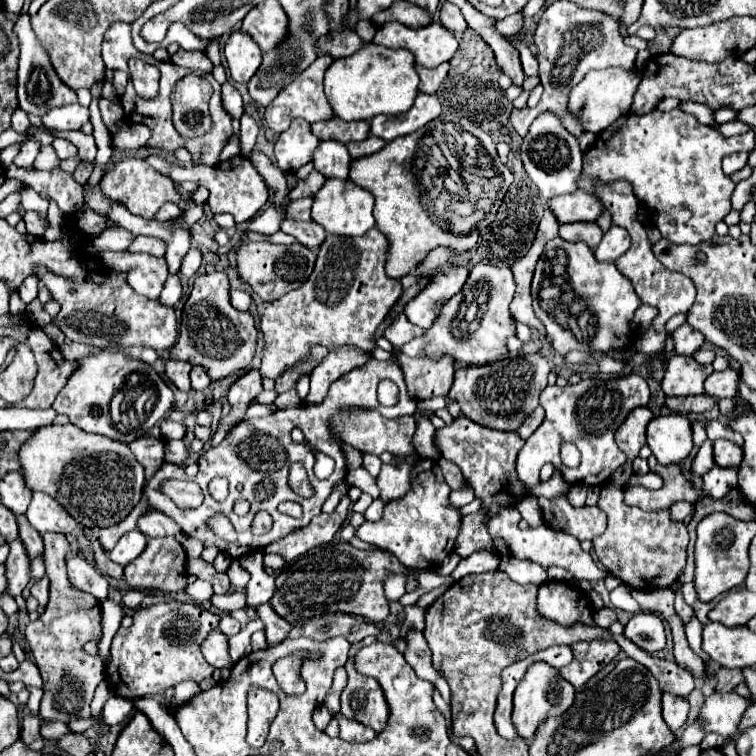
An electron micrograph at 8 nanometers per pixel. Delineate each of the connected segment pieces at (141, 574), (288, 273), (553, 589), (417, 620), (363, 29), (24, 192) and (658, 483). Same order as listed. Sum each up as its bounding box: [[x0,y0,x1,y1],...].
[[125,538,185,592],[237,242,315,302],[537,582,593,626],[401,604,427,636],[355,20,375,42],[19,186,49,214],[624,471,663,490]]

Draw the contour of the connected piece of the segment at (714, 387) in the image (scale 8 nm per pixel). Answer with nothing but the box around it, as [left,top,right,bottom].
[705,368,739,398]

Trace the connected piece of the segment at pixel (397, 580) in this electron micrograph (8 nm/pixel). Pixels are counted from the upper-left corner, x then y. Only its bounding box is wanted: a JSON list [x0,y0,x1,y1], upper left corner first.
[384,574,406,601]

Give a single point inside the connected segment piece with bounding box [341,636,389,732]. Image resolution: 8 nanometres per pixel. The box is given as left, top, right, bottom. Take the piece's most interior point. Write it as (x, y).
(362, 700)

